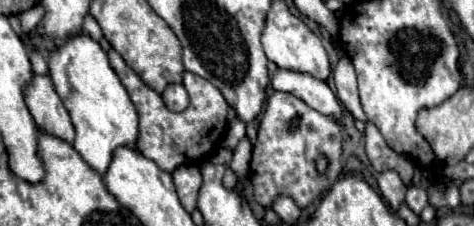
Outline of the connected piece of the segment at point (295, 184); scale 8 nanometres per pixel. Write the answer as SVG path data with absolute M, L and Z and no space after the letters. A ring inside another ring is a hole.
M273 92L267 100L267 108L259 124L259 136L253 146L251 184L255 200L269 208L273 198L291 196L299 208L307 208L341 174L341 142L341 126L333 116L313 110L289 92ZM319 154L329 158L329 170L323 176L315 170L315 158Z

